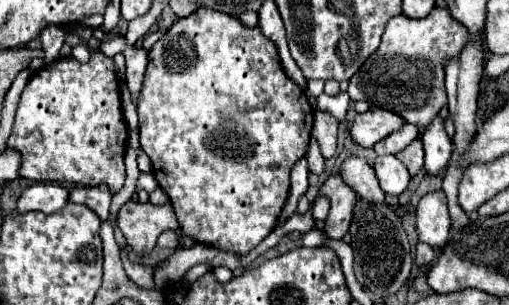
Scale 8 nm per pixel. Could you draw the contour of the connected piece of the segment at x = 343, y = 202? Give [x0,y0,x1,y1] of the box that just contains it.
[320,174,356,240]

